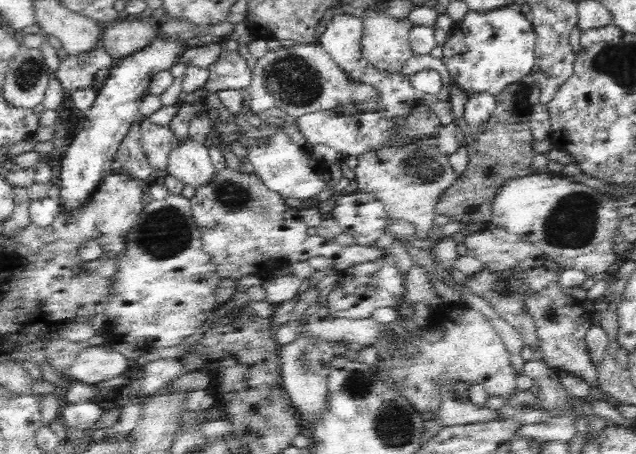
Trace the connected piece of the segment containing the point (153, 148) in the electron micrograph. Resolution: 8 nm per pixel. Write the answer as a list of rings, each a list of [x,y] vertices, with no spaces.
[[[146,118],[140,121],[141,147],[151,168],[157,173],[165,173],[170,151],[180,142],[174,137],[169,126],[158,126]]]

